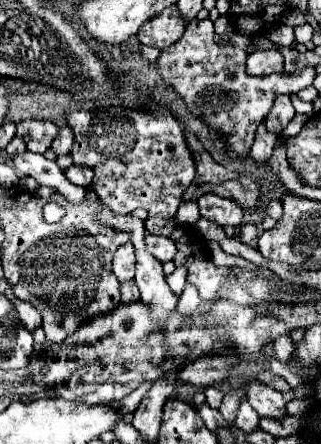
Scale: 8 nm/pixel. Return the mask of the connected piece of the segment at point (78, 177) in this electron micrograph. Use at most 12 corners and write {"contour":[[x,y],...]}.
{"contour":[[73,165],[65,171],[75,185],[91,187],[93,171]]}

